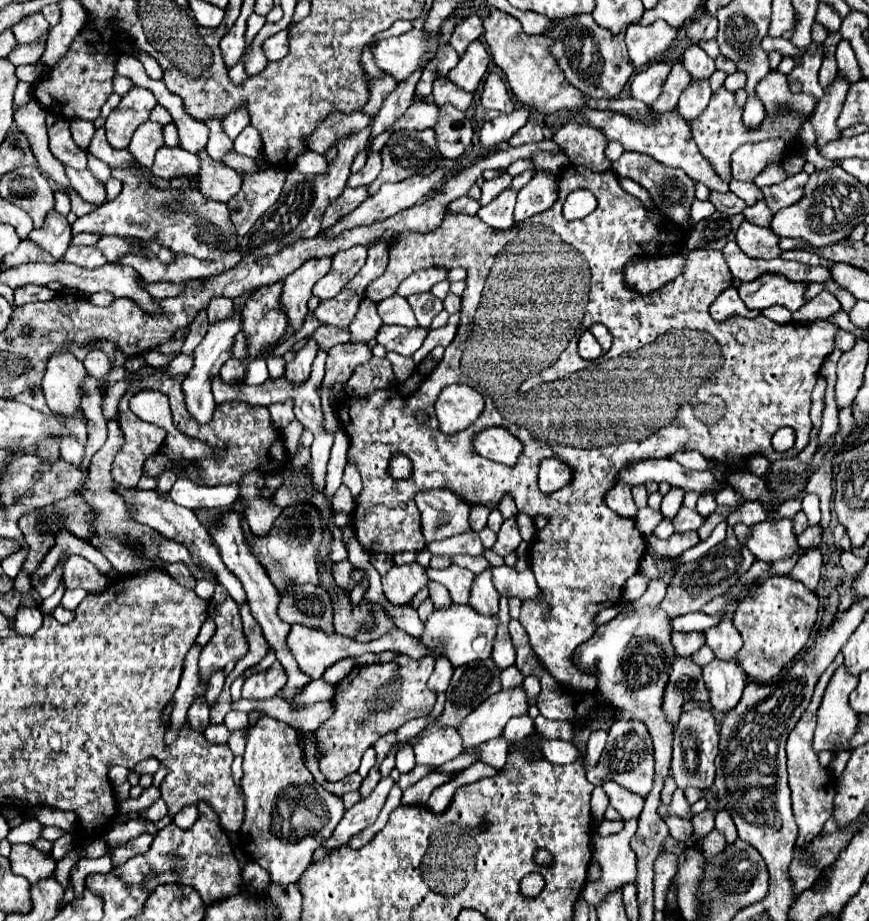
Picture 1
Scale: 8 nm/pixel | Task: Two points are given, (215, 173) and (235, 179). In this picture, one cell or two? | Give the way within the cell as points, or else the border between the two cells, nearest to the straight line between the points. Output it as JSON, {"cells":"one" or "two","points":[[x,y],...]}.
{"cells":"one","points":[[225,178]]}

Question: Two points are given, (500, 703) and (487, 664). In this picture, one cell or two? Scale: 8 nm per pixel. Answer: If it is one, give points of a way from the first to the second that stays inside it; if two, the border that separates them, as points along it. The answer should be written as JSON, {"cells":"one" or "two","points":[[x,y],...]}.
{"cells":"two","points":[[458,730],[462,721],[478,705],[481,705],[488,697],[499,693],[501,690]]}

